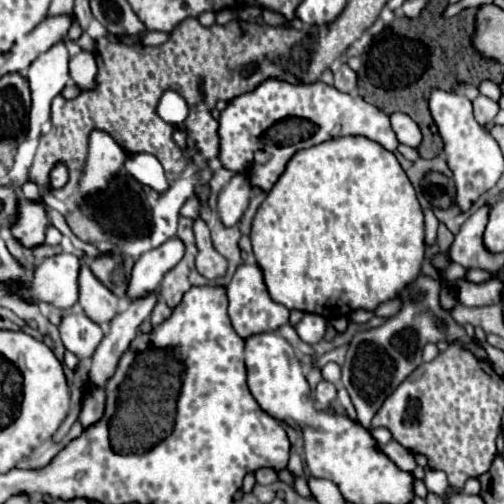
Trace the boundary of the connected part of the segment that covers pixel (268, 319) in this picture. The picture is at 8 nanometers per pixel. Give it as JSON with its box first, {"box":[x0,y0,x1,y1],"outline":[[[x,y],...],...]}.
{"box":[227,263,290,339],"outline":[[[243,263],[237,267],[237,271],[227,287],[227,297],[229,297],[229,319],[231,319],[237,335],[243,339],[257,335],[257,333],[277,331],[281,325],[289,323],[290,310],[281,303],[275,303],[269,297],[267,287],[261,277],[261,267],[257,263]]]}

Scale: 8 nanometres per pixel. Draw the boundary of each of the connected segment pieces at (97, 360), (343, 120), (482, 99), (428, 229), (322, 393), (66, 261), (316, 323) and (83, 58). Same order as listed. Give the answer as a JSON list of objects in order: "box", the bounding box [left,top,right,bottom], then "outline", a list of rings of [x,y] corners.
[{"box":[89,295,157,387],"outline":[[[155,295],[137,299],[137,301],[129,303],[129,307],[125,311],[117,313],[117,317],[113,317],[109,333],[103,337],[103,341],[99,343],[99,347],[93,355],[93,363],[89,369],[91,383],[105,387],[107,379],[113,375],[113,371],[117,367],[119,357],[125,353],[125,349],[129,349],[129,343],[137,335],[141,321],[151,315],[155,301],[157,301]]]},{"box":[217,77,399,193],"outline":[[[269,77],[269,81],[263,81],[261,85],[257,85],[257,89],[229,99],[227,107],[221,111],[221,115],[217,119],[217,123],[219,123],[219,129],[217,129],[217,135],[219,135],[219,163],[225,169],[233,171],[233,173],[247,175],[251,187],[261,189],[265,193],[271,191],[271,187],[281,177],[281,173],[285,171],[285,165],[289,161],[265,161],[265,163],[257,165],[255,163],[255,151],[257,149],[267,149],[267,153],[271,157],[281,153],[281,149],[275,147],[275,145],[263,145],[263,133],[273,123],[277,123],[281,119],[287,119],[287,117],[307,119],[313,125],[317,125],[317,131],[311,137],[311,145],[323,143],[329,137],[363,135],[367,139],[377,139],[377,143],[383,145],[387,151],[395,151],[399,141],[397,141],[397,137],[391,129],[389,117],[381,109],[377,109],[377,113],[373,113],[369,109],[373,109],[373,105],[369,105],[363,97],[353,97],[349,93],[341,93],[331,85],[325,85],[323,81],[293,85],[293,83],[287,83],[287,81],[277,81],[275,77]]]},{"box":[473,95,499,127],"outline":[[[479,95],[479,97],[473,101],[475,119],[477,119],[477,123],[483,125],[483,127],[487,127],[489,123],[493,123],[497,111],[499,111],[499,105],[497,105],[493,99],[485,97],[485,95]]]},{"box":[423,209,439,247],"outline":[[[425,209],[423,215],[425,215],[425,245],[431,247],[435,243],[435,239],[437,239],[437,225],[439,225],[439,221],[433,215],[431,209]]]},{"box":[315,381,337,409],"outline":[[[321,381],[315,389],[315,403],[319,409],[327,409],[331,401],[335,401],[337,397],[337,389],[333,383],[327,383],[327,381]]]},{"box":[7,253,79,309],"outline":[[[59,253],[43,263],[35,265],[33,275],[29,283],[7,283],[7,291],[13,295],[19,295],[25,303],[51,303],[57,309],[71,309],[77,303],[79,297],[79,285],[77,285],[77,275],[79,275],[79,257],[71,253]]]},{"box":[295,313,327,345],"outline":[[[305,313],[303,319],[295,325],[295,331],[297,331],[297,335],[299,335],[305,343],[313,345],[313,343],[317,343],[317,341],[323,339],[323,335],[325,335],[325,325],[327,325],[327,323],[325,323],[325,319],[323,319],[321,315]]]},{"box":[69,51,95,89],"outline":[[[81,51],[69,59],[69,75],[81,89],[93,89],[95,87],[95,55],[89,51]]]}]

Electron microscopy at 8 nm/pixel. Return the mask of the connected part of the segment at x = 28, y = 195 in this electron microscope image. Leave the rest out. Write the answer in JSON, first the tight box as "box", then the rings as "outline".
{"box":[21,181,43,201],"outline":[[[25,181],[25,183],[21,185],[21,195],[23,195],[25,199],[29,199],[29,201],[43,201],[39,185],[33,183],[33,181]]]}

